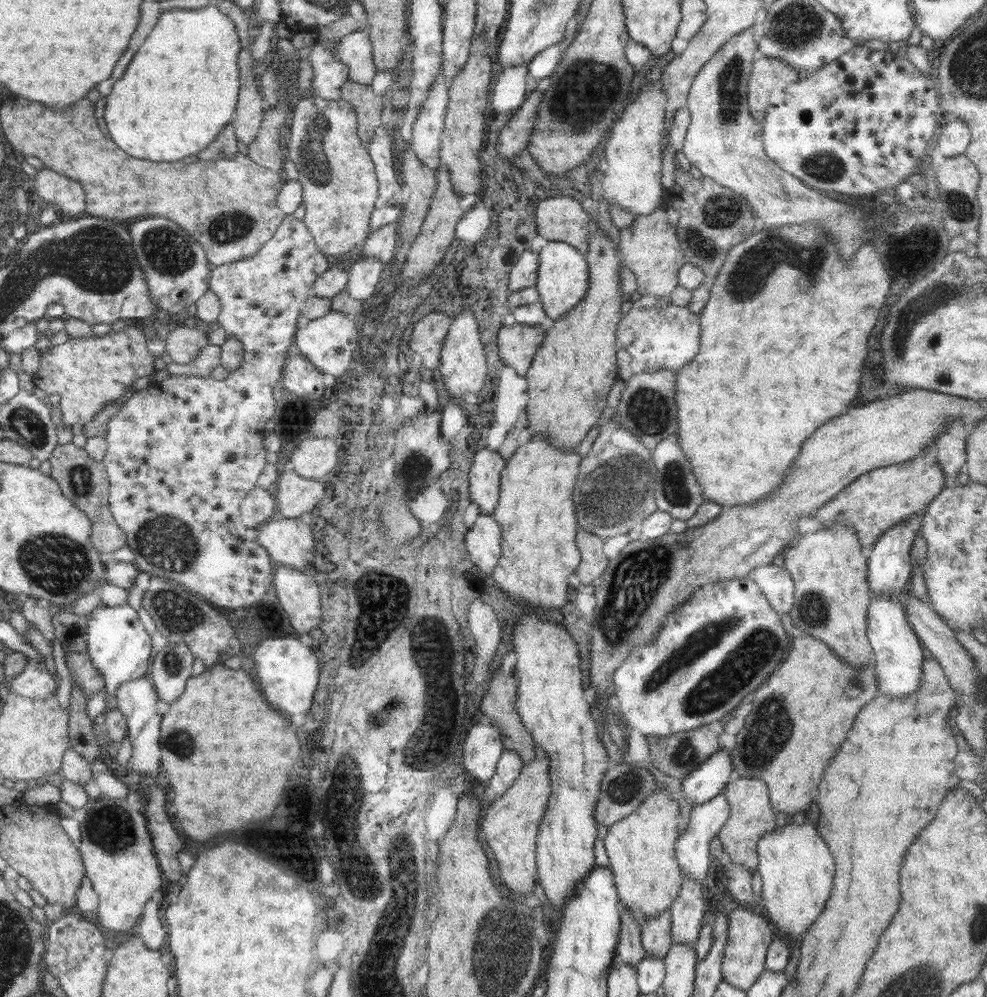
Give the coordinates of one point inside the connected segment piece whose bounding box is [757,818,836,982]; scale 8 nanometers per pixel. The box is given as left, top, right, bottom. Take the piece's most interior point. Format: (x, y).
(797, 869)

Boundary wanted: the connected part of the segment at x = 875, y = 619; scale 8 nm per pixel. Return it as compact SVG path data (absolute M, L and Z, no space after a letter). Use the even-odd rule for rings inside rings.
M871 597L868 607L867 637L873 648L874 678L878 692L888 698L906 698L922 686L922 665L926 650L907 618L905 606L896 597Z

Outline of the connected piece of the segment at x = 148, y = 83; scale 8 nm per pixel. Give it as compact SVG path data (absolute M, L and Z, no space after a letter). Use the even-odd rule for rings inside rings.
M213 1L205 7L193 9L171 9L161 13L158 18L156 28L148 34L146 42L142 44L142 48L136 52L136 56L132 58L130 66L126 68L124 76L114 84L114 90L110 92L110 96L106 96L106 105L104 110L104 120L108 127L111 140L115 142L126 154L134 158L149 160L152 162L176 162L186 156L197 155L204 150L214 139L222 132L222 129L234 118L235 108L238 102L238 90L240 88L240 71L238 71L238 52L241 45L236 33L233 21L225 16L219 9L216 1Z

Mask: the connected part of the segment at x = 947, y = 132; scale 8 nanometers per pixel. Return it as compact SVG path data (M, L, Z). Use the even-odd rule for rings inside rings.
M958 119L957 121L943 121L935 138L936 150L941 159L965 154L970 144L971 134L968 125Z

